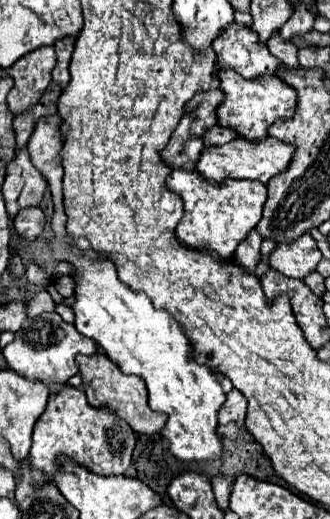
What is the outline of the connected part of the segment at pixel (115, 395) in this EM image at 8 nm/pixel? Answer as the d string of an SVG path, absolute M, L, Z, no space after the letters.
M95 353L91 357L77 357L77 365L81 369L87 401L91 405L111 409L117 417L121 417L139 435L159 435L159 429L163 429L163 425L167 423L167 415L149 409L147 387L143 385L141 377L123 375L113 361L109 361L105 355L99 355L99 353Z

